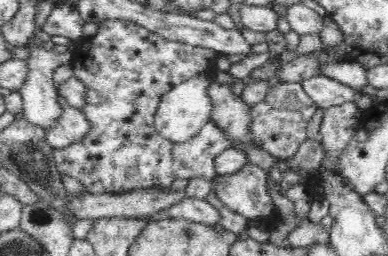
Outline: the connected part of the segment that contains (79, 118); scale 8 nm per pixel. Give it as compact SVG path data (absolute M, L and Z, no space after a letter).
M65 105L57 125L49 132L45 132L45 141L55 149L61 149L83 140L89 130L91 130L90 123L82 110Z

